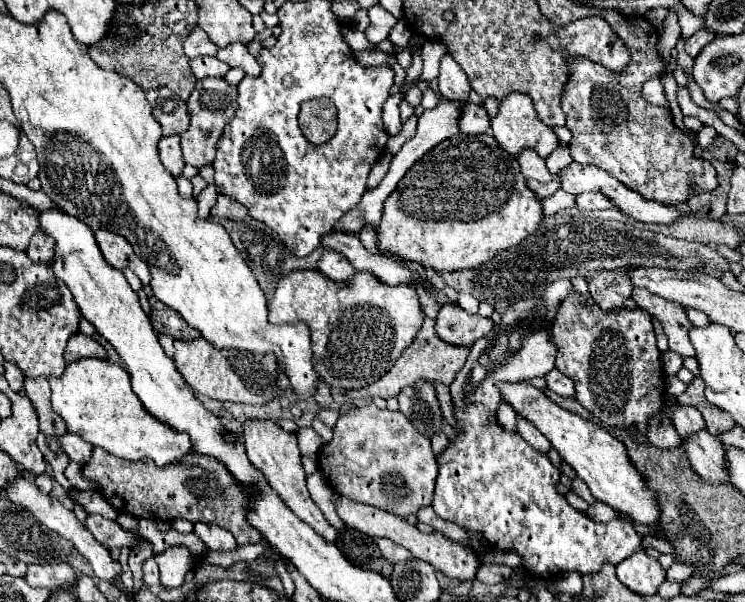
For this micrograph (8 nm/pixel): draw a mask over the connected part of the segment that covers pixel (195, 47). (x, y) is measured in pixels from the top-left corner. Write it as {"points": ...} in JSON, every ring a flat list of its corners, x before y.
{"points":[[196,27,196,29,188,35,188,39,184,41,184,53,186,53,190,59,194,59,194,57,198,57,198,55,216,55,216,51,218,51,218,47,210,41,210,37,208,37,200,27]]}

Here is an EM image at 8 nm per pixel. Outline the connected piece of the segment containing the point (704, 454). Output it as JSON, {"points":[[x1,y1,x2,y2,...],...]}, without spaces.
{"points":[[708,429,698,431,698,435,690,435,690,439,682,439,680,447,686,451,686,457,698,475,712,483,728,483,722,445,714,435,708,433]]}

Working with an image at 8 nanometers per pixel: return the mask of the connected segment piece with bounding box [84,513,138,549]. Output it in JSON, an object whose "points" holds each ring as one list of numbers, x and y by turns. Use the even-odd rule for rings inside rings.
{"points":[[96,513,88,515,84,525,94,535,94,539,98,539,108,549,112,549,112,547,132,547,138,541,138,537,124,531,116,521,104,519,102,515,96,515]]}

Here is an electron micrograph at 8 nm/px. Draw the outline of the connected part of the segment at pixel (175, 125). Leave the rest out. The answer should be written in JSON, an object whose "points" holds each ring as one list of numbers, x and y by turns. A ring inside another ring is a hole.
{"points":[[168,87,152,89,146,93,148,101,152,103,152,113,156,121,162,125,162,135,174,135,184,133,190,123,190,113,186,103,174,95]]}

